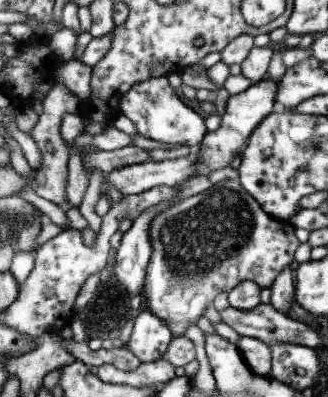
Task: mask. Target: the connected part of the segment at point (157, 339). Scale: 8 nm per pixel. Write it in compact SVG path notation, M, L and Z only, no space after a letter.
M143 310L133 320L127 348L141 362L155 362L163 358L171 340L171 330L159 318L153 318L153 312Z

